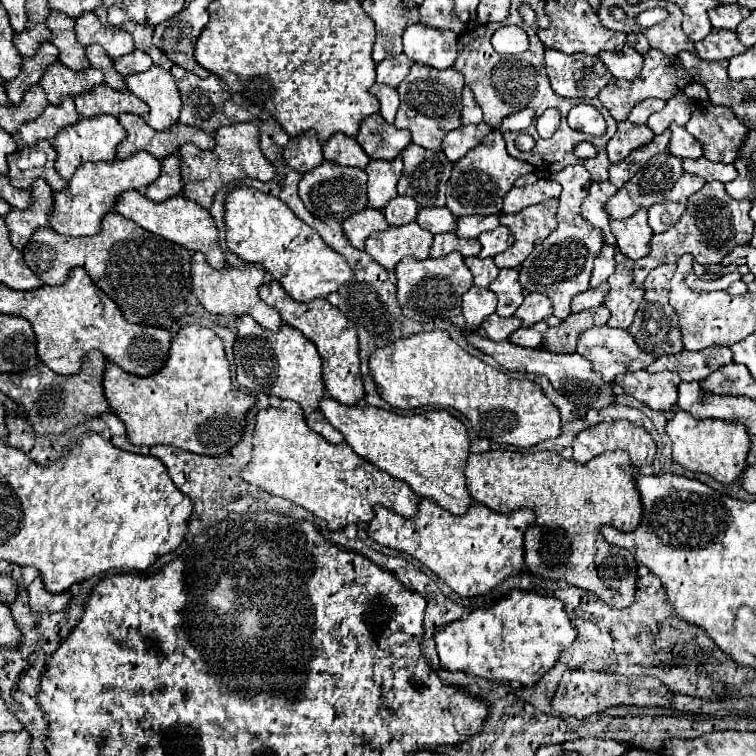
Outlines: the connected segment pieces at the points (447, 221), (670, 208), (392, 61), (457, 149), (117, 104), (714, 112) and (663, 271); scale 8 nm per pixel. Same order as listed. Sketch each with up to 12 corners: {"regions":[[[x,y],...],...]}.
{"regions":[[[419,208],[417,224],[431,234],[455,232],[457,218],[443,208]],[[659,202],[649,208],[655,234],[669,230],[685,212],[681,202]],[[405,54],[377,64],[377,82],[397,88],[413,60]],[[485,122],[461,126],[443,138],[451,162],[461,160],[493,128]],[[105,84],[73,96],[83,118],[121,112],[145,116],[135,94]],[[699,102],[685,130],[703,156],[733,162],[749,132],[725,106]],[[675,264],[645,280],[627,332],[655,358],[683,350],[679,318],[667,304]]]}

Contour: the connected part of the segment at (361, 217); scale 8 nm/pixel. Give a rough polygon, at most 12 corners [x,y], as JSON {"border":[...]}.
{"border":[[365,208],[343,222],[343,232],[363,250],[371,232],[389,228],[383,212]]}

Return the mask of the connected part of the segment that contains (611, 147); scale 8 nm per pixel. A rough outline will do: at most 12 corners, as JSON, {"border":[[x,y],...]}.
{"border":[[619,122],[607,144],[611,164],[623,162],[633,150],[649,144],[649,126]]}

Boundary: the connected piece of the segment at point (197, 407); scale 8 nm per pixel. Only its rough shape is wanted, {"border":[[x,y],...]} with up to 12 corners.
{"border":[[199,324],[165,366],[107,362],[103,394],[133,444],[215,456],[269,406],[229,378],[221,338]]}

